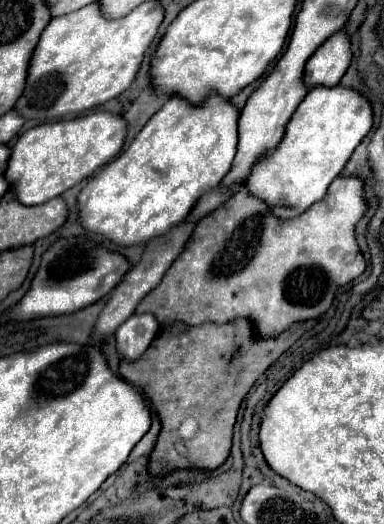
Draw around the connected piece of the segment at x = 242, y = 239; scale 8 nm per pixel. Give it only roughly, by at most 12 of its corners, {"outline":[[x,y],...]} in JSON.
{"outline":[[365,181],[291,219],[241,187],[137,313],[315,319],[367,267]]}

